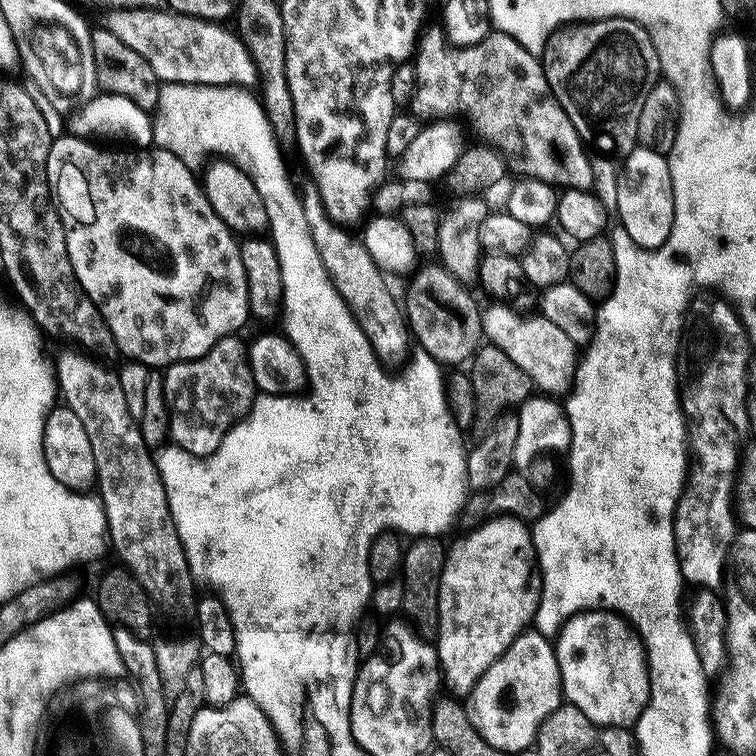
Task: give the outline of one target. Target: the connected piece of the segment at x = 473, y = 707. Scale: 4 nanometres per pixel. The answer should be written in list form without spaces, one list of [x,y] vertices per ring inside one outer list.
[[[525,630],[495,660],[494,663],[478,678],[478,682],[472,687],[472,692],[466,698],[466,707],[470,722],[474,722],[474,730],[490,742],[498,750],[505,754],[523,754],[527,748],[531,748],[536,742],[536,732],[542,726],[542,722],[554,710],[558,710],[562,703],[562,689],[560,687],[560,671],[558,670],[558,658],[553,641],[538,631]]]

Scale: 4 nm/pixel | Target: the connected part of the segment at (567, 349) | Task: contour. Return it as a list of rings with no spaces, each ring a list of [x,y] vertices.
[[[503,302],[489,305],[482,312],[487,343],[502,350],[502,354],[506,354],[506,358],[510,358],[510,362],[514,362],[514,366],[518,366],[518,370],[522,370],[522,374],[526,374],[541,393],[552,398],[563,397],[576,379],[578,345],[544,315],[535,314],[520,320],[519,314],[514,312],[516,310]]]

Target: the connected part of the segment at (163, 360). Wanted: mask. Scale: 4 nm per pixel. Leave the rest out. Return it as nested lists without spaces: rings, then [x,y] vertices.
[[[71,134],[57,135],[50,146],[48,155],[48,179],[54,189],[54,203],[60,213],[66,234],[66,250],[76,275],[76,281],[82,286],[85,294],[92,299],[94,306],[102,314],[106,326],[116,343],[115,351],[137,360],[140,364],[149,364],[152,370],[163,370],[169,364],[177,364],[183,360],[202,358],[222,338],[239,333],[244,323],[249,323],[248,283],[246,282],[246,266],[242,266],[240,244],[232,229],[226,227],[222,218],[210,206],[201,181],[196,180],[197,173],[187,168],[174,154],[166,150],[149,146],[139,150],[115,152],[115,147],[101,146],[91,139]]]

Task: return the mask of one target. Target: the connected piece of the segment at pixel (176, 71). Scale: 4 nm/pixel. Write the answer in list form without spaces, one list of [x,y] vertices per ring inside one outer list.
[[[163,7],[113,8],[102,20],[121,42],[130,50],[142,54],[150,62],[150,70],[165,84],[234,84],[244,80],[257,80],[255,64],[247,46],[231,28],[220,22],[211,22],[202,17],[188,16]]]

